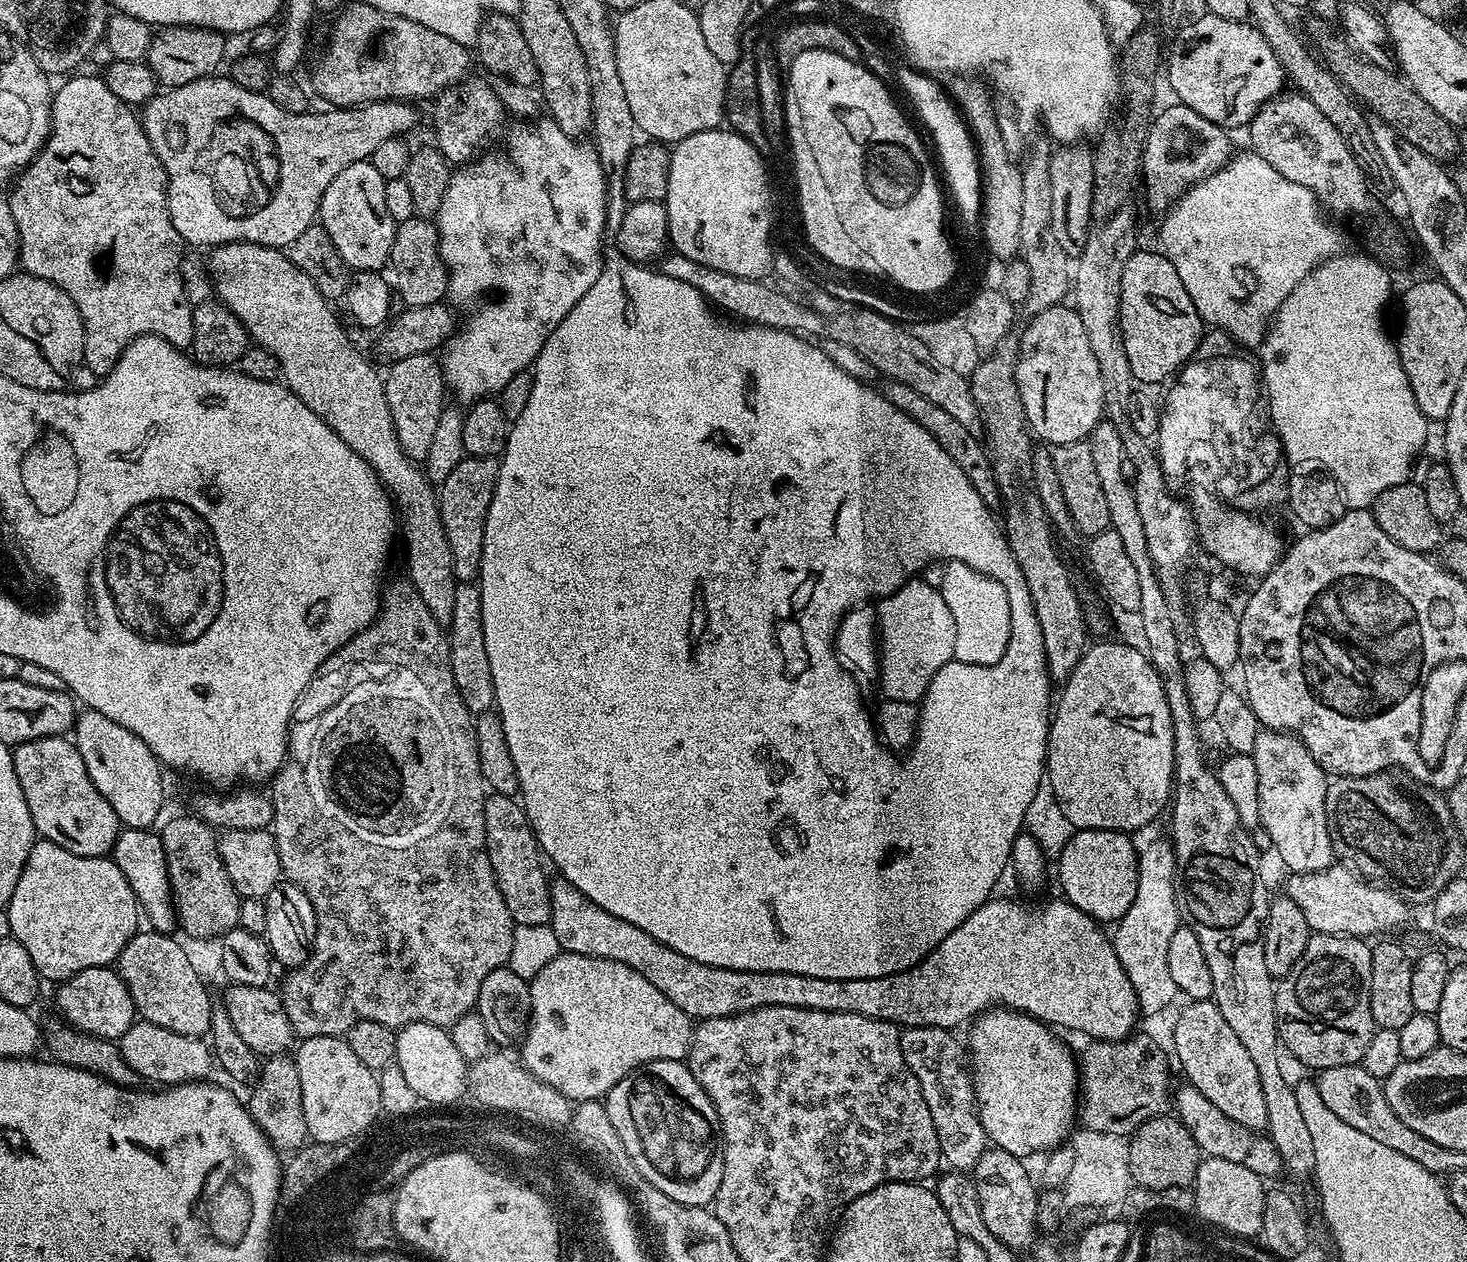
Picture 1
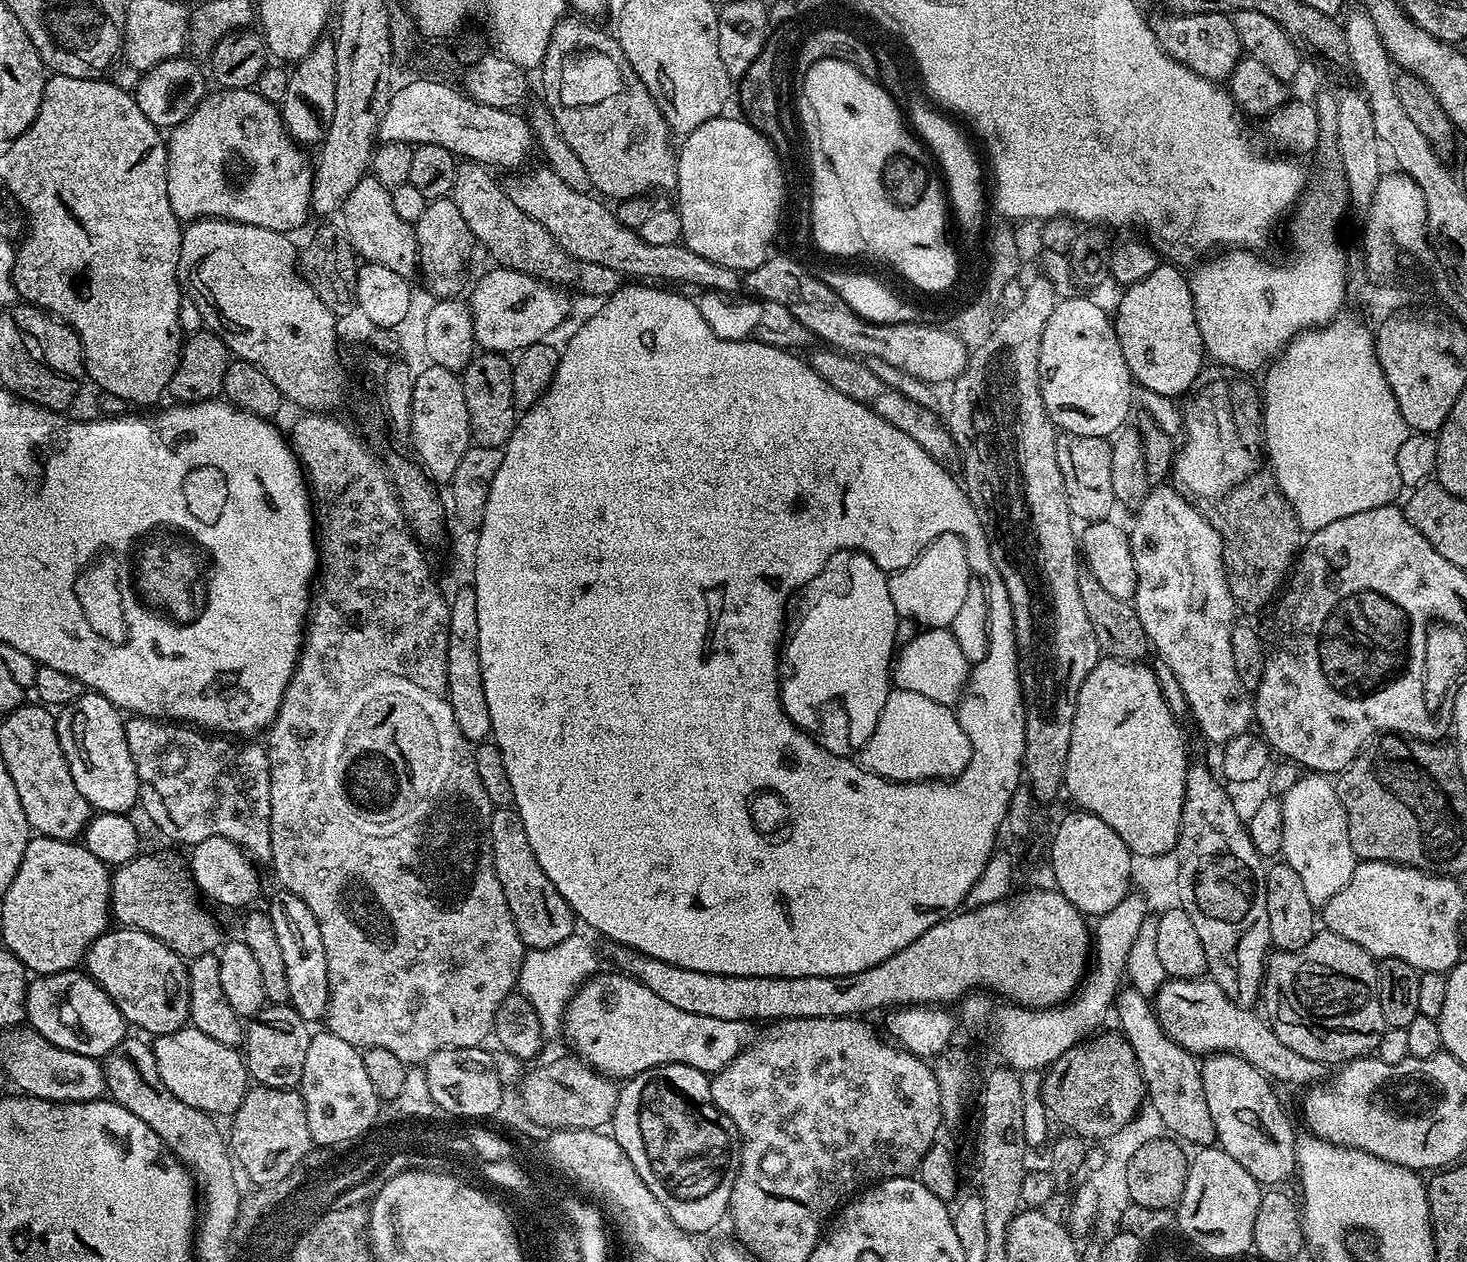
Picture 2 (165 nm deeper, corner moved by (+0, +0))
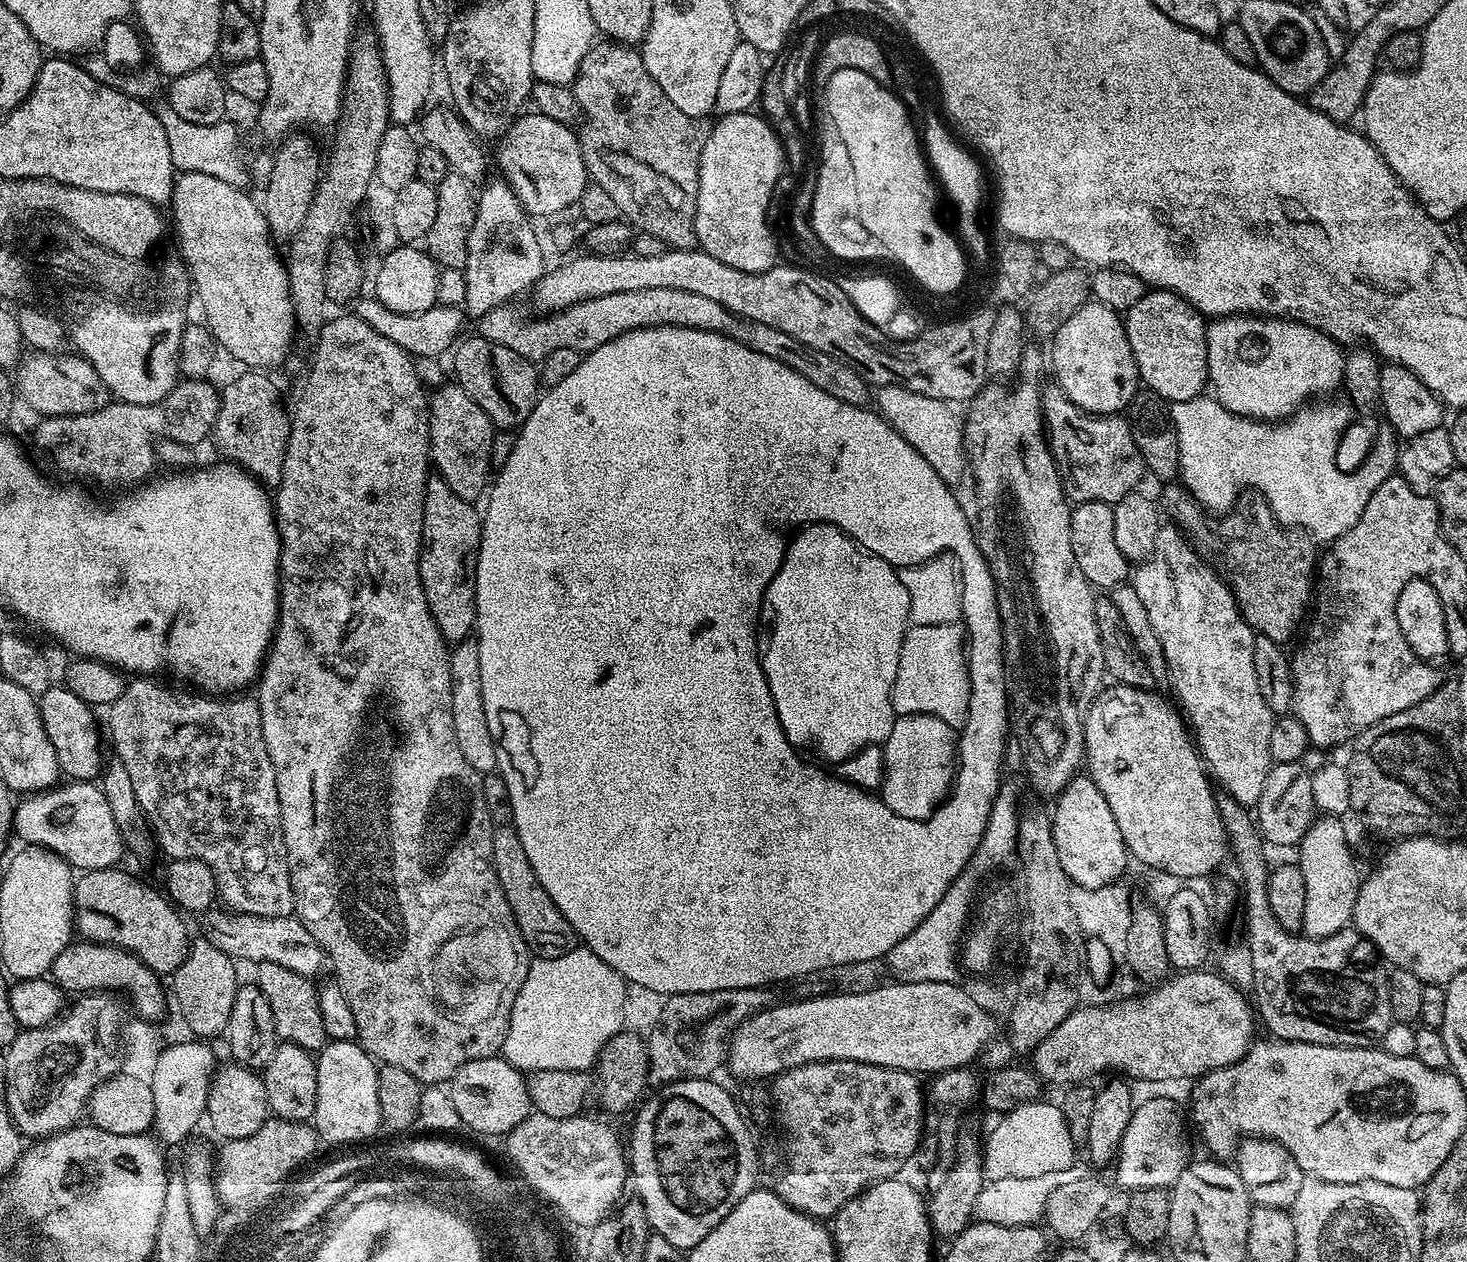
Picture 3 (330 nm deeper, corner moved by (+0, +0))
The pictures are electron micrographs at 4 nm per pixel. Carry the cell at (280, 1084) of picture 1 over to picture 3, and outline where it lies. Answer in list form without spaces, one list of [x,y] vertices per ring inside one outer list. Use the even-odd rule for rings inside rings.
[[[269,1118],[250,1138],[225,1140],[219,1145],[220,1153],[214,1156],[216,1193],[221,1205],[236,1204],[247,1196],[260,1196],[271,1184],[289,1179],[293,1175],[286,1166],[286,1148],[318,1148],[316,1129],[311,1123],[299,1120]]]

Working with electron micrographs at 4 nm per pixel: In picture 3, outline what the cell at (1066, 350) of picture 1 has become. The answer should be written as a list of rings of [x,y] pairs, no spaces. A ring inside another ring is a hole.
[[[1087,302],[1072,314],[1066,322],[1062,323],[1062,326],[1054,336],[1051,337],[1050,343],[1052,343],[1052,360],[1050,356],[1050,368],[1056,371],[1055,383],[1066,394],[1066,398],[1070,398],[1070,402],[1074,402],[1074,406],[1078,406],[1083,412],[1090,412],[1093,416],[1115,416],[1123,413],[1128,407],[1128,403],[1136,397],[1138,389],[1141,387],[1142,381],[1138,374],[1138,366],[1134,362],[1134,354],[1130,350],[1130,342],[1126,338],[1126,330],[1124,329],[1124,322],[1121,313],[1115,312],[1112,308],[1107,308],[1105,304],[1099,302]]]

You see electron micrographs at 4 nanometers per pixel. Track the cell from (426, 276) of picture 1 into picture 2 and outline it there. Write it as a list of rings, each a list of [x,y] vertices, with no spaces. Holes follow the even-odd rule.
[[[451,198],[429,200],[414,227],[420,255],[418,272],[421,277],[424,275],[425,289],[437,299],[457,297],[468,276],[468,263],[472,260],[474,247],[471,230],[466,226],[461,211]]]

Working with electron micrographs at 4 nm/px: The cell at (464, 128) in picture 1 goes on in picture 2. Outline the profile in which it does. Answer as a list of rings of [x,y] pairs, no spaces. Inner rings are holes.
[[[547,166],[539,167],[518,177],[512,185],[508,184],[507,194],[519,210],[524,211],[534,222],[540,222],[574,258],[608,266],[625,278],[633,278],[638,282],[674,282],[676,286],[686,284],[698,286],[700,290],[728,293],[740,290],[741,275],[730,266],[718,266],[718,262],[710,262],[710,258],[694,254],[694,250],[687,248],[683,242],[670,246],[646,242],[637,229],[626,228],[618,223],[615,211],[603,199],[588,192],[570,190],[570,186],[566,186],[558,174],[554,174]]]

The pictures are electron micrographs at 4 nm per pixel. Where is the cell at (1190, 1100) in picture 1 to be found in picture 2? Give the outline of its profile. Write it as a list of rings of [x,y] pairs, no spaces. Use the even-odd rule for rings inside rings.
[[[1126,986],[1119,991],[1114,1014],[1116,1018],[1118,1016],[1121,1035],[1134,1050],[1140,1073],[1143,1074],[1149,1105],[1156,1108],[1165,1131],[1183,1143],[1190,1142],[1198,1148],[1209,1147],[1213,1143],[1214,1133],[1197,1057],[1166,1035],[1157,1022],[1151,1001],[1136,988]]]

